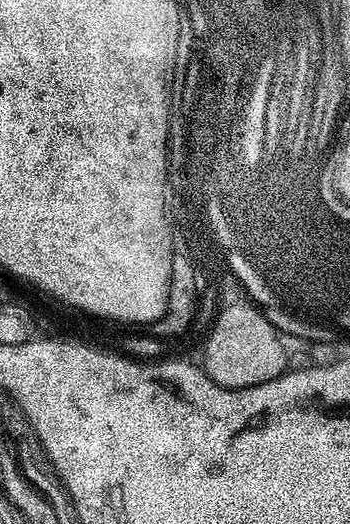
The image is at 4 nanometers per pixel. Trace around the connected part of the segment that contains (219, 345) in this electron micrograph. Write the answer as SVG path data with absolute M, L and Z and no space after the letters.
M250 303L244 309L233 309L232 306L228 306L231 312L226 317L222 317L222 325L217 325L214 332L214 342L210 344L210 350L204 353L204 360L206 360L204 368L207 375L217 385L223 385L225 389L243 389L244 387L256 387L260 383L268 383L281 373L287 372L286 349L282 346L282 341L278 338L273 323L265 317L266 313L259 311Z

